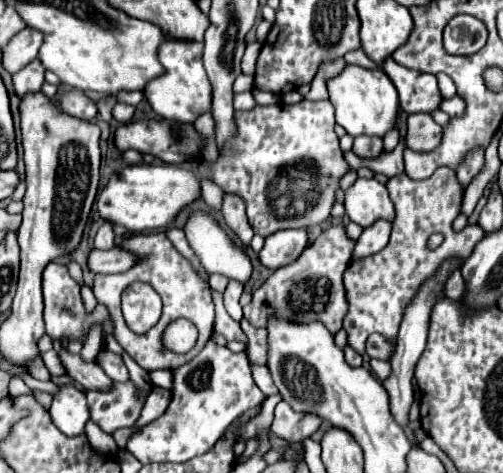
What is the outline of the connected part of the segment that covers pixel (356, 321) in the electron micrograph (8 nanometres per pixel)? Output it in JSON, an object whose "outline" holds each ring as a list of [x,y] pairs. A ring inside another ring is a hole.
{"outline":[[[439,167],[425,181],[413,181],[403,173],[391,177],[385,187],[397,211],[397,217],[393,221],[391,241],[377,255],[349,263],[343,275],[347,303],[349,303],[349,311],[343,319],[343,329],[349,335],[347,343],[357,353],[363,353],[363,345],[371,333],[381,333],[389,343],[393,343],[397,339],[403,313],[407,305],[415,299],[421,283],[425,283],[425,279],[431,279],[437,267],[447,259],[465,261],[473,253],[473,247],[483,237],[483,231],[455,233],[451,229],[451,223],[461,213],[461,199],[463,199],[463,189],[457,183],[453,169]],[[433,233],[443,233],[445,237],[445,241],[437,249],[427,247],[427,241]]]}

